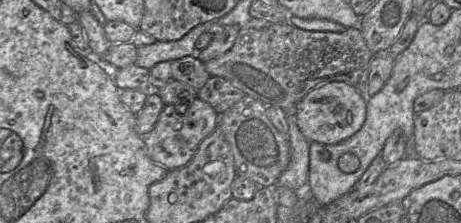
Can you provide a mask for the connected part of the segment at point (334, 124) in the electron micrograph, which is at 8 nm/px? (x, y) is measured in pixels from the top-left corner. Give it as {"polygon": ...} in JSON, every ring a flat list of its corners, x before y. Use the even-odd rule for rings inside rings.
{"polygon":[[334,81,319,85,310,91,296,105,295,119,307,140,333,145,357,133,364,124,366,113,367,98,352,85,343,81]]}

